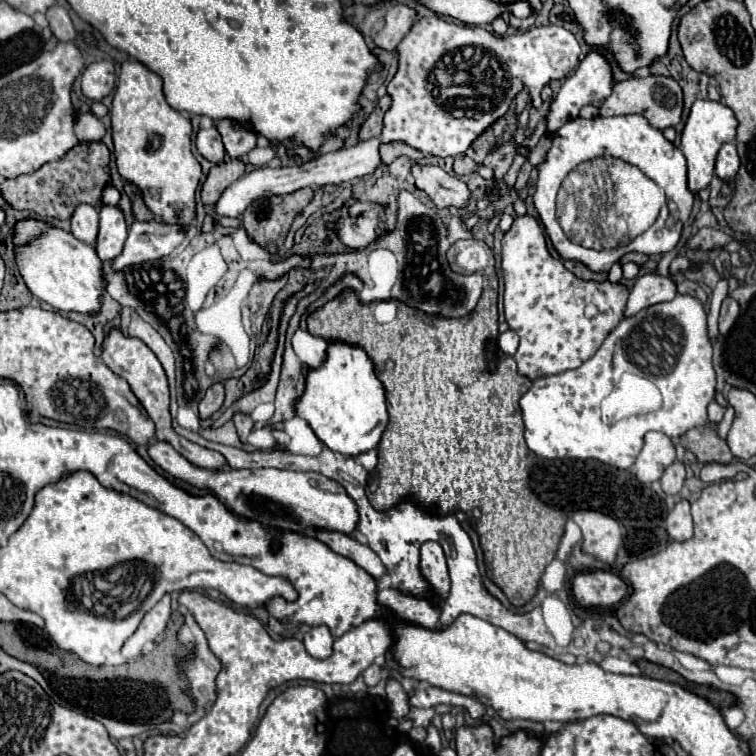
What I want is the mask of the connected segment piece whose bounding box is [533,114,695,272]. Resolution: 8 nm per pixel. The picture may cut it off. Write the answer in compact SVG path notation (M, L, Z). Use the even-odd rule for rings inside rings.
M629 114L629 116L611 116L611 118L603 118L603 116L597 116L597 118L575 118L567 124L563 124L555 134L553 134L553 144L547 152L547 158L537 166L539 170L539 180L537 180L537 190L535 190L535 196L533 196L533 204L535 204L535 210L539 212L539 218L545 226L545 232L549 234L551 238L551 244L553 248L559 252L559 256L563 260L575 260L575 262L581 262L585 264L589 270L593 272L609 272L609 268L619 262L619 258L627 252L643 252L647 256L651 254L665 254L665 252L671 252L679 238L681 238L681 230L683 230L683 224L687 222L689 214L691 214L691 208L693 208L693 202L695 202L695 194L687 188L687 164L685 164L685 156L681 154L679 148L675 148L665 136L661 130L655 130L643 116L639 114ZM597 156L615 156L615 158L621 158L637 168L641 168L653 182L657 182L665 192L667 192L667 206L669 206L669 218L657 218L657 222L645 232L641 234L639 238L635 238L633 242L629 242L627 246L619 246L615 250L589 250L589 248L583 248L575 242L571 242L557 218L555 218L555 196L557 196L557 190L563 182L563 178L581 162L585 160L593 160Z

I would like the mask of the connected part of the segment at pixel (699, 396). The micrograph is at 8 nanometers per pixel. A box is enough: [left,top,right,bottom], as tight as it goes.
[519,294,715,470]

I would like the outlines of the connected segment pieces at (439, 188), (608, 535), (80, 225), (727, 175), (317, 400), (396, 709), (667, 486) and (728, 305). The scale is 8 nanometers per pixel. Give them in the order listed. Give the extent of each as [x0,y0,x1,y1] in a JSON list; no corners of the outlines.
[[411,164,471,208],[573,510,623,564],[71,204,99,246],[715,142,739,180],[297,342,386,456],[385,678,409,720],[661,460,685,496],[719,296,739,336]]

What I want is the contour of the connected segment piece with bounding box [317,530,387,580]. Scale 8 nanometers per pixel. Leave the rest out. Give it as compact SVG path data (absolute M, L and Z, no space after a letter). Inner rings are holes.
M323 530L323 534L319 534L317 540L323 542L325 546L329 546L335 554L353 560L357 566L361 566L375 580L379 580L379 578L383 578L387 574L387 570L381 564L379 556L367 544L363 544L363 542L359 542L355 538L343 538L343 534Z

